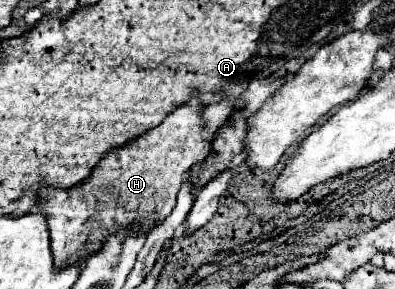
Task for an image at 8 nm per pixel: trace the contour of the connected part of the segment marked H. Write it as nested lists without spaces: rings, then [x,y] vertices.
[[[194,92],[192,98],[174,108],[162,124],[150,128],[136,140],[112,148],[96,164],[84,184],[76,184],[76,188],[72,186],[68,190],[52,186],[38,190],[38,206],[48,218],[56,266],[72,264],[96,252],[108,232],[124,228],[128,220],[144,216],[144,212],[156,212],[156,224],[172,212],[184,174],[210,152],[210,142],[204,138],[206,126],[202,112],[200,94]]]

